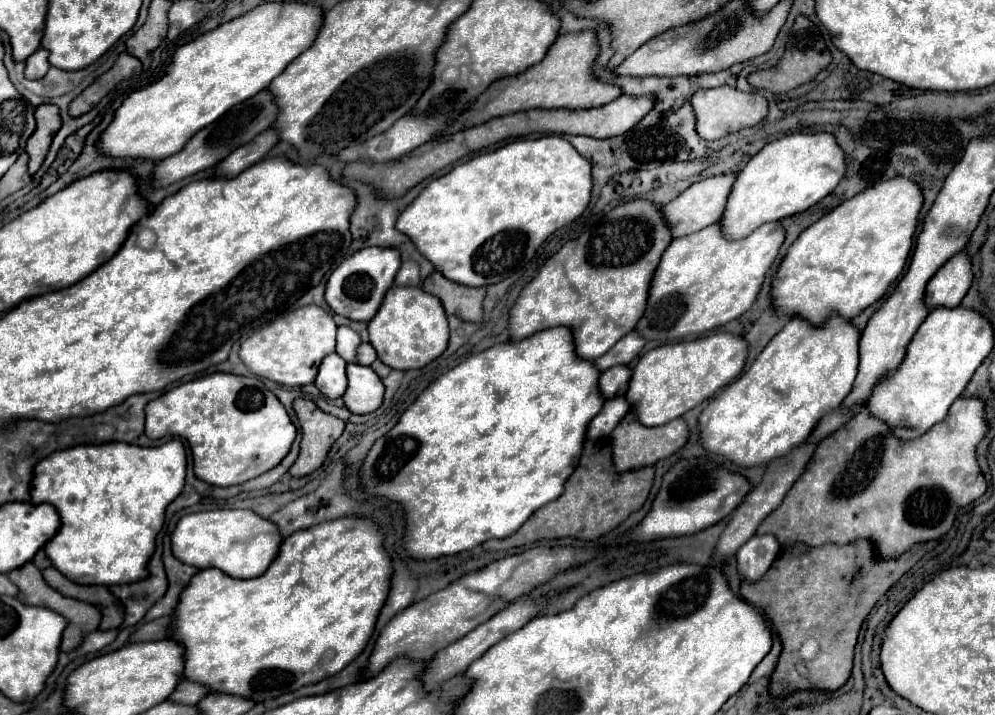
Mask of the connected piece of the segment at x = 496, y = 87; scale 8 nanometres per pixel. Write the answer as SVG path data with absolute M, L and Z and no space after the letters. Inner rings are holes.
M594 30L560 34L542 62L530 66L528 70L524 70L520 74L494 80L486 88L486 92L478 96L474 106L468 108L444 132L444 136L470 128L470 126L476 126L476 124L482 124L490 118L514 114L520 110L532 110L532 108L574 108L574 110L578 110L578 108L604 106L604 104L612 102L614 98L622 96L622 88L616 84L602 82L594 76L594 64L596 64L598 56L600 56L600 44L598 44ZM534 104L548 104L548 106L534 106ZM506 108L510 108L510 110L506 110Z

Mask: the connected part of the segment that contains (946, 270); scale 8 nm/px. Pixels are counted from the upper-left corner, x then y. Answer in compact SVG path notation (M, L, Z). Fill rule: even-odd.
M964 250L956 252L928 282L926 304L936 306L958 306L972 284L972 260Z

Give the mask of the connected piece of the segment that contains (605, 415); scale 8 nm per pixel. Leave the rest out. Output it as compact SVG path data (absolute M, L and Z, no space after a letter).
M616 396L606 400L604 408L600 410L600 414L590 422L588 428L588 438L608 438L612 434L612 430L620 424L620 420L630 412L630 404L626 400L626 396Z

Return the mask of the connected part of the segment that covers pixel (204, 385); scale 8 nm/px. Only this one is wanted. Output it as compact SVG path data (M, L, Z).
M214 372L190 382L184 382L160 398L148 402L146 406L146 436L164 438L178 436L190 444L194 458L194 474L198 480L208 482L210 486L234 486L244 484L266 470L280 464L280 460L290 452L290 446L296 438L296 428L290 422L288 412L278 402L278 398L254 376L236 376Z

